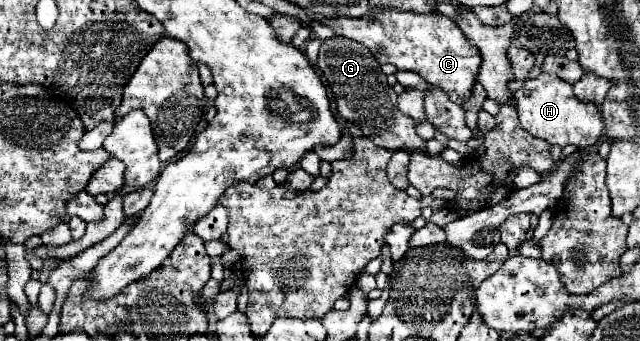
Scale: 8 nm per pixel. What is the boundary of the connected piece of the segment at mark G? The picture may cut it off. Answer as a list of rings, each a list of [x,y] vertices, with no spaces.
[[[345,36],[323,40],[315,68],[323,80],[323,86],[327,88],[329,98],[333,98],[339,116],[343,120],[355,122],[363,130],[363,136],[371,138],[377,146],[391,152],[427,152],[425,140],[421,140],[415,132],[415,120],[401,114],[401,110],[397,108],[397,94],[387,84],[387,76],[381,72],[377,58],[373,58],[373,54],[365,50],[365,46],[347,40]]]

